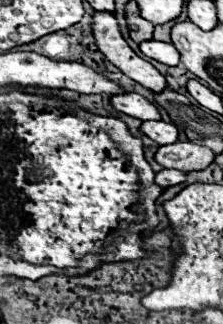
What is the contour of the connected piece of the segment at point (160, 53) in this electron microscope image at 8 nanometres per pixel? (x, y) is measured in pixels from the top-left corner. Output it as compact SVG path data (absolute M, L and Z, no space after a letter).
M149 40L149 42L141 42L139 50L147 58L153 58L153 60L157 60L161 64L167 64L167 66L177 66L179 64L179 52L175 50L175 46L171 42Z

